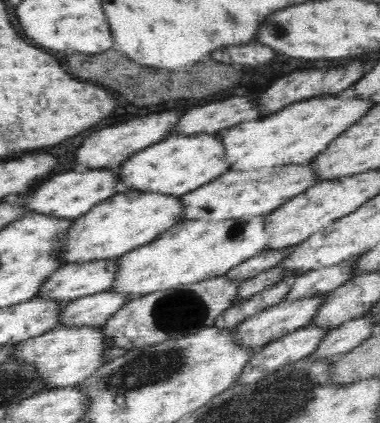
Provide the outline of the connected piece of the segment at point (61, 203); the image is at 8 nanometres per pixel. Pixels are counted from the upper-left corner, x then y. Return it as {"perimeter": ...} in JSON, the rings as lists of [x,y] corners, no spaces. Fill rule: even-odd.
{"perimeter":[[[90,169],[88,173],[76,173],[76,171],[60,173],[48,179],[44,185],[40,185],[40,189],[30,197],[26,209],[40,216],[54,215],[56,220],[76,221],[89,213],[98,203],[116,195],[118,193],[116,185],[118,185],[118,173],[108,171],[108,169]]]}

